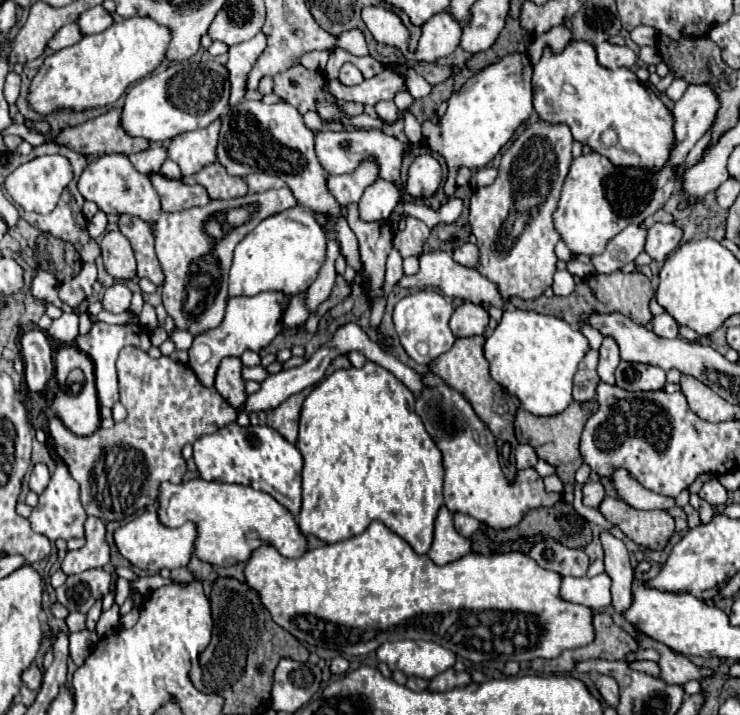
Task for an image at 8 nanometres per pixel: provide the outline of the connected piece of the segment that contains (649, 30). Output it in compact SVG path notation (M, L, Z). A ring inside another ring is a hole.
M638 26L638 28L634 28L634 30L630 32L630 38L632 38L638 46L644 46L644 44L656 46L656 42L658 42L658 32L656 32L652 26Z

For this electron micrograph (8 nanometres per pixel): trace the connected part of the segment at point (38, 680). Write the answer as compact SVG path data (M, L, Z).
M32 664L30 668L26 668L24 674L22 674L22 680L24 680L24 684L30 690L38 690L40 684L42 684L42 672L40 672L40 668L36 664Z

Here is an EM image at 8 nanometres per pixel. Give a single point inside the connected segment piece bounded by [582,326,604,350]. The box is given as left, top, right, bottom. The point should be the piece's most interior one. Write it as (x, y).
(594, 338)

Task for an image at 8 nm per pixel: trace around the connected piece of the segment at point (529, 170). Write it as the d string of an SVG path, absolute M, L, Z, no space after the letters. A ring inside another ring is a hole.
M542 120L530 124L502 154L496 180L490 186L478 188L470 200L470 226L472 234L478 238L480 250L480 262L476 270L486 278L490 278L492 282L496 282L504 298L520 296L524 300L532 300L542 296L544 290L552 286L558 262L554 246L560 240L560 234L554 226L554 212L558 208L560 190L572 164L570 150L572 150L572 134L568 126L544 124Z

